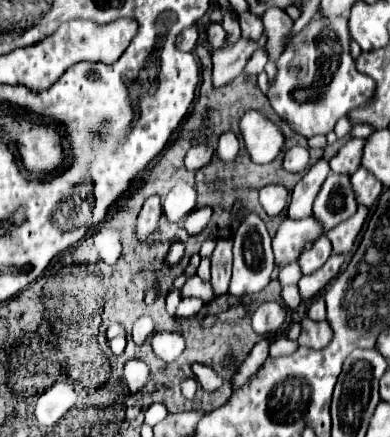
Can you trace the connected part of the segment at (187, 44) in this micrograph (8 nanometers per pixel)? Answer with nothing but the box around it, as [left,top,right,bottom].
[176,24,198,52]

